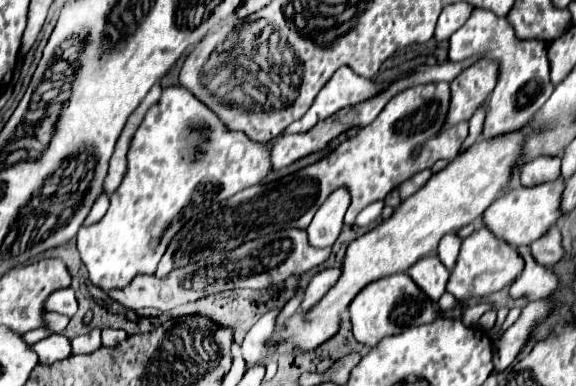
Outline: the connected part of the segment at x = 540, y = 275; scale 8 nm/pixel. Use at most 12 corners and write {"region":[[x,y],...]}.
{"region":[[517,249],[525,269],[509,289],[513,299],[551,295],[557,277],[537,265],[529,249]]}

